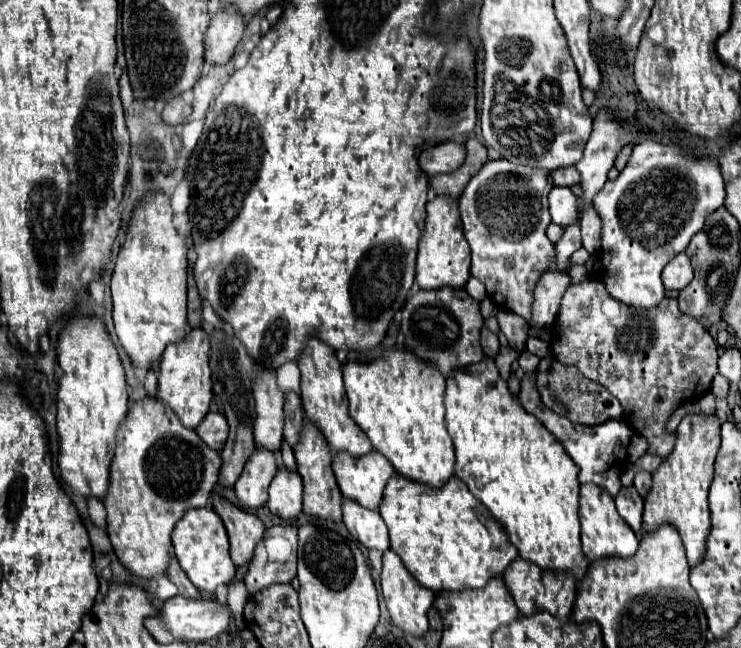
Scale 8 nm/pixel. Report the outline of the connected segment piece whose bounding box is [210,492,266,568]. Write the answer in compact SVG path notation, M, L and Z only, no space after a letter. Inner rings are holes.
M212 492L210 504L218 512L218 516L222 518L222 522L226 526L226 532L228 532L228 538L230 538L232 562L238 568L250 564L254 550L256 550L258 542L264 538L264 532L266 532L260 518L254 512L240 510L238 506L216 496L214 492Z

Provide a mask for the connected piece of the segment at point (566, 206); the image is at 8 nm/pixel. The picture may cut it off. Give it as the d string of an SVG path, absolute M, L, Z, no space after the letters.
M552 188L550 196L550 216L558 226L572 224L572 216L576 216L576 196L570 188Z

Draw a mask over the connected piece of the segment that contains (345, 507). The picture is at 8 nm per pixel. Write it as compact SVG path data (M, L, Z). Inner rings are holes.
M342 500L342 514L348 532L360 540L368 550L388 550L388 528L384 520L380 520L378 512L368 512L368 508L360 508L350 500Z

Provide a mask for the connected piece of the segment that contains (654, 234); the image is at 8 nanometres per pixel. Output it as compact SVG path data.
M658 142L636 144L626 168L616 180L608 180L604 188L594 196L594 210L602 220L602 248L600 260L600 282L606 286L612 298L634 306L634 308L656 308L664 298L664 284L660 278L662 268L680 252L684 252L696 232L704 228L706 218L724 204L724 180L720 166L706 158L692 158L682 154L676 146L664 146Z

